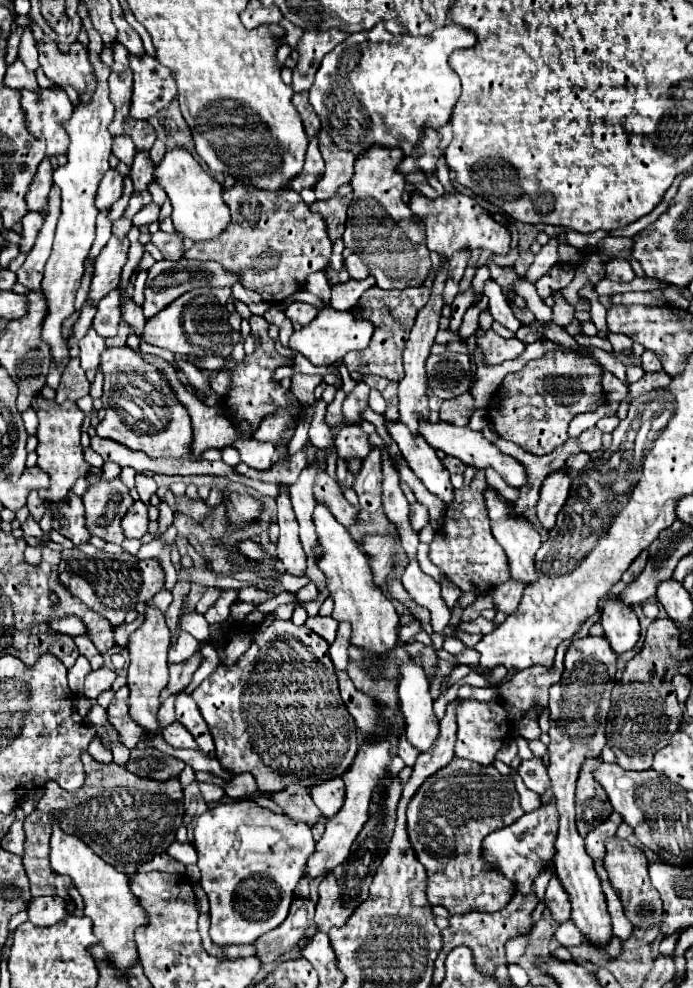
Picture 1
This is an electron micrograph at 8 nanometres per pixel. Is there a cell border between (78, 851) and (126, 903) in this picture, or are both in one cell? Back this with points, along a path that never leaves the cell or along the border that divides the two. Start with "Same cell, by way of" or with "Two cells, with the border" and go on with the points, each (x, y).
Same cell, by way of (96, 880)

